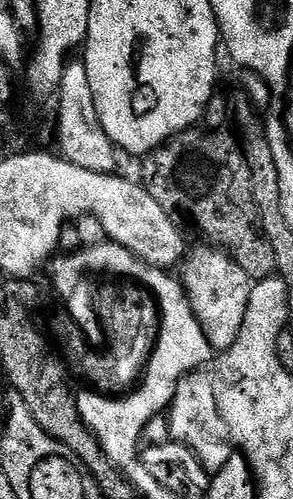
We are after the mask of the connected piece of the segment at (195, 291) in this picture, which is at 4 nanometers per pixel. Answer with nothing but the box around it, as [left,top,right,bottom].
[182,247,253,350]

